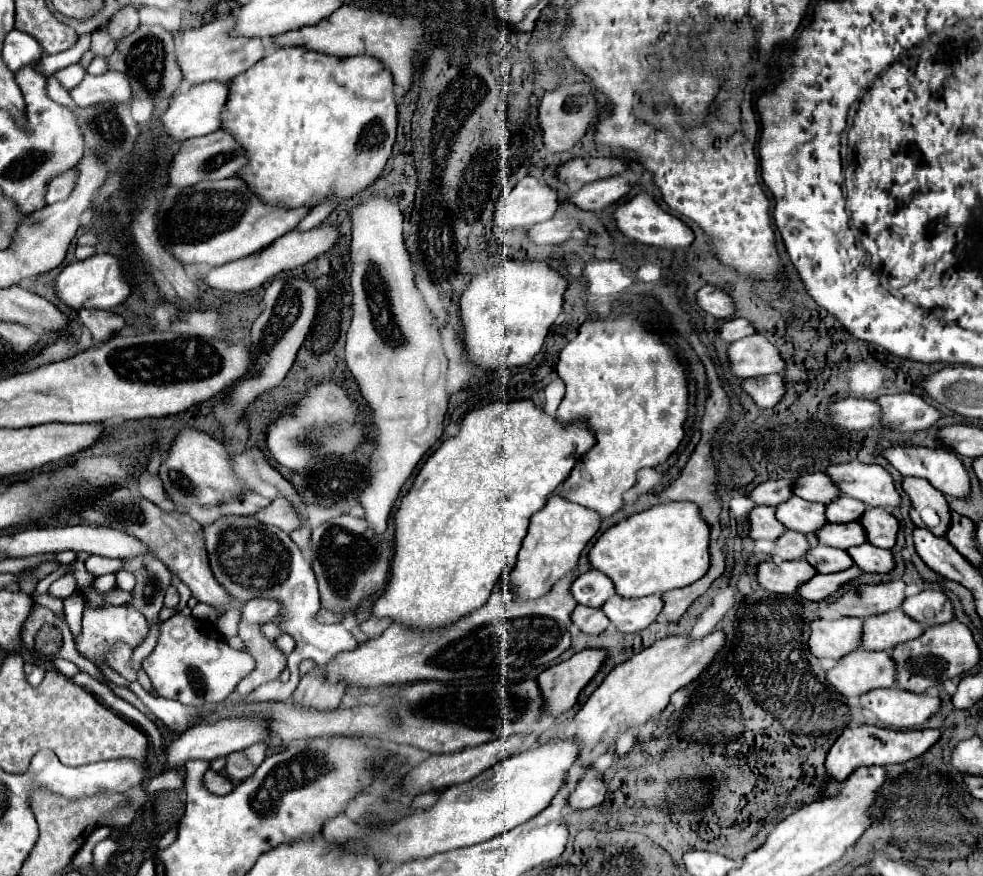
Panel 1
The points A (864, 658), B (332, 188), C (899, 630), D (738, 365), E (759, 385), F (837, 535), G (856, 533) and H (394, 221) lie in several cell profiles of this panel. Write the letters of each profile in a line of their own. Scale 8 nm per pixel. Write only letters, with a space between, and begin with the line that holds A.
A
B
C
D
E
F G
H

